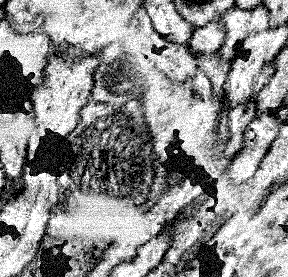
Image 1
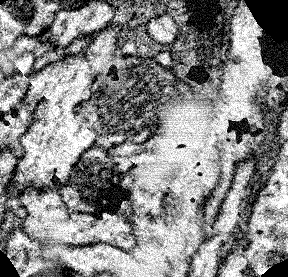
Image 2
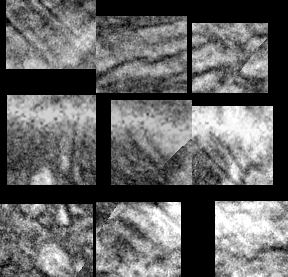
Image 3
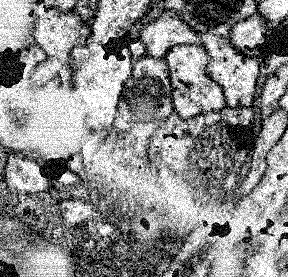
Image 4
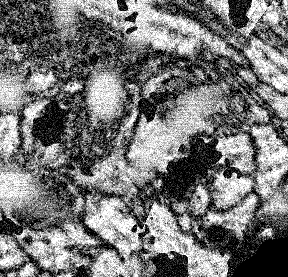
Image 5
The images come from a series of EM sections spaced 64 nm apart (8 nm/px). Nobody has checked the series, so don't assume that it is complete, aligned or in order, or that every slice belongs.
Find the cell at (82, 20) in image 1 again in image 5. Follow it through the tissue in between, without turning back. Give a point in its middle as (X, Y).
(235, 221)

